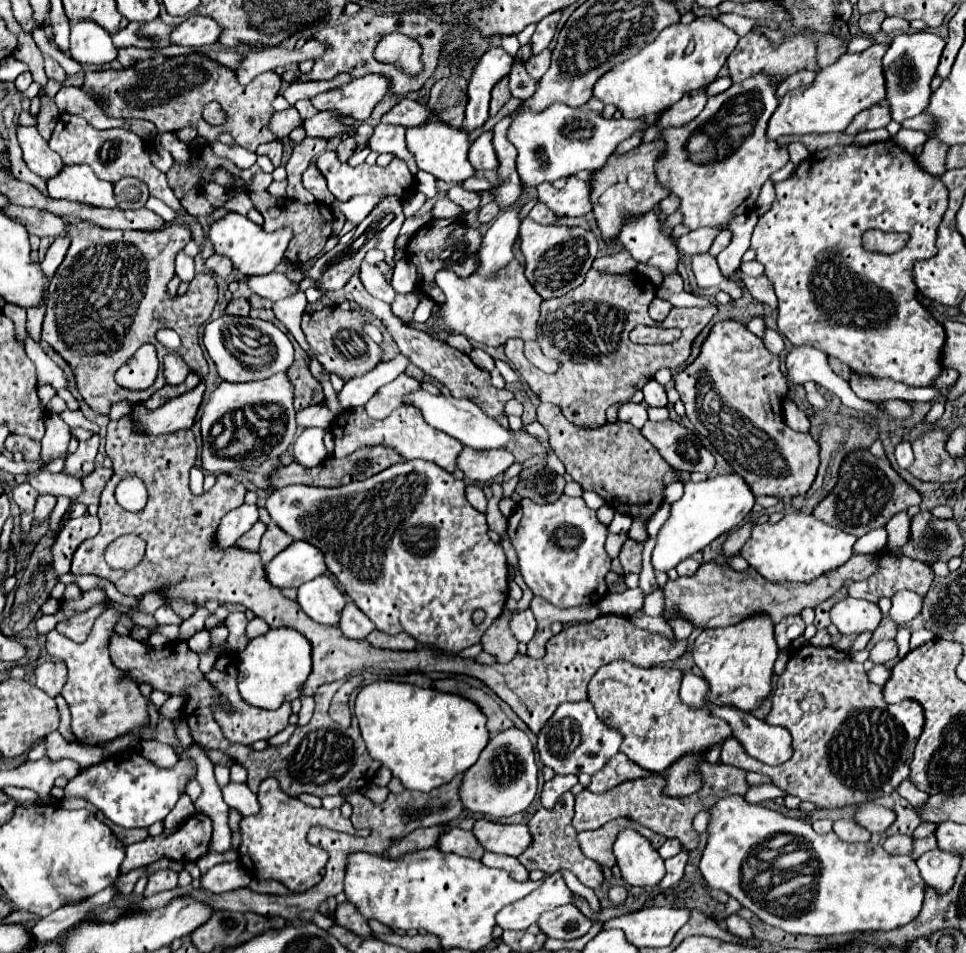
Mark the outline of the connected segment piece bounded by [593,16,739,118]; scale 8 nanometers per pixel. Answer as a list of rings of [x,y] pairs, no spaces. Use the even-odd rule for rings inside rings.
[[[713,16],[697,18],[691,24],[671,24],[637,56],[603,74],[593,88],[593,96],[603,104],[617,106],[625,118],[639,118],[651,112],[659,114],[681,100],[681,96],[711,84],[723,68],[727,56],[737,46],[737,40],[737,34]],[[691,42],[693,52],[687,54],[685,50]]]

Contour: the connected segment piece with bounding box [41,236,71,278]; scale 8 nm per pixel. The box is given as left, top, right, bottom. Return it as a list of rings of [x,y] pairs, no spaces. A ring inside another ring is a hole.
[[[59,236],[59,238],[49,246],[49,250],[47,250],[47,254],[45,254],[45,260],[41,262],[41,268],[43,268],[43,272],[45,272],[49,278],[55,274],[55,270],[57,270],[59,264],[63,262],[69,244],[71,244],[71,242],[69,242],[67,236]]]

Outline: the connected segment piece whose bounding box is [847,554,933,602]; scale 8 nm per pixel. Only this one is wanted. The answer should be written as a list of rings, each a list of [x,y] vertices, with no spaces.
[[[881,556],[881,568],[867,580],[849,582],[847,590],[853,598],[865,598],[869,602],[879,602],[879,598],[891,598],[899,590],[913,590],[921,596],[927,594],[933,582],[933,570],[917,560]]]

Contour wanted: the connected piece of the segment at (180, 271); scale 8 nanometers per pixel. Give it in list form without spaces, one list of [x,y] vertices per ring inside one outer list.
[[[181,250],[181,252],[177,254],[177,258],[175,258],[175,272],[177,272],[177,276],[179,276],[183,282],[193,280],[193,276],[195,276],[193,258],[189,258],[183,250]]]

